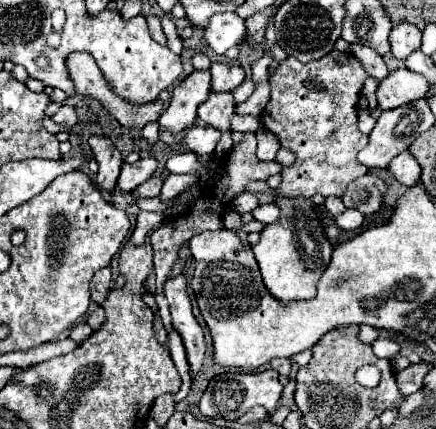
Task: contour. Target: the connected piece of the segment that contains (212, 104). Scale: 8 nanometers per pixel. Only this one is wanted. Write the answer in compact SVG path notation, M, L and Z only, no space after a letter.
M211 92L209 98L199 106L199 118L221 130L221 140L215 148L215 158L225 158L233 140L231 140L231 116L235 114L233 92Z

